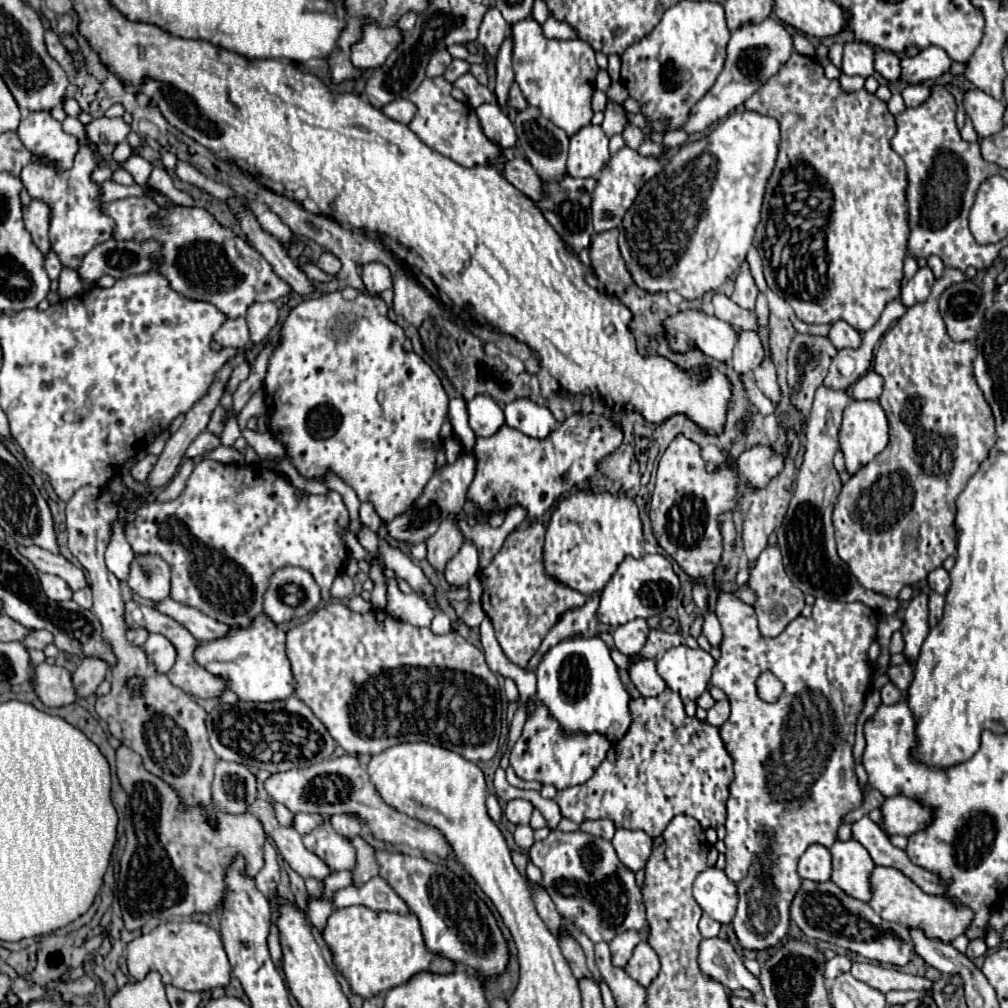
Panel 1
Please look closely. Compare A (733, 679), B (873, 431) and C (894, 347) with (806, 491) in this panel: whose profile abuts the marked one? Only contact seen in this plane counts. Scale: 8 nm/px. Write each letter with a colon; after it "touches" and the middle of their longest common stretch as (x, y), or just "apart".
A: touches (850, 602)
B: touches (841, 424)
C: touches (845, 562)

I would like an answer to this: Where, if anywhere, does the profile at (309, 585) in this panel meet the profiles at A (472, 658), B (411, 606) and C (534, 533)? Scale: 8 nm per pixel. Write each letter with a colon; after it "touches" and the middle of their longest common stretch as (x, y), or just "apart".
A: touches (310, 613)
B: apart
C: apart

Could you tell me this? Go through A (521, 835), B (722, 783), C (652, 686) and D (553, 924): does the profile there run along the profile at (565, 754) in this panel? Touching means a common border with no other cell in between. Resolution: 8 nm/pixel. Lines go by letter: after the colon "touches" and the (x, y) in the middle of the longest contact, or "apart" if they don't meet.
A: apart
B: touches (593, 772)
C: apart
D: apart

